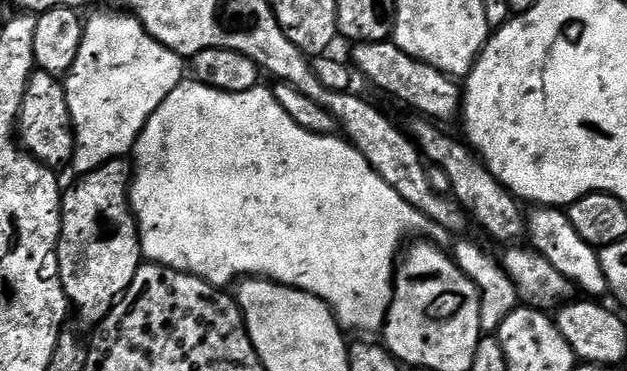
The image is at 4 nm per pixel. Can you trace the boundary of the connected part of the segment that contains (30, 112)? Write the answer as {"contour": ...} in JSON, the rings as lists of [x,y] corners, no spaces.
{"contour":[[[37,72],[27,84],[20,114],[19,138],[32,157],[50,168],[58,168],[64,162],[66,165],[72,159],[75,145],[73,124],[69,120],[64,85],[54,75]]]}

